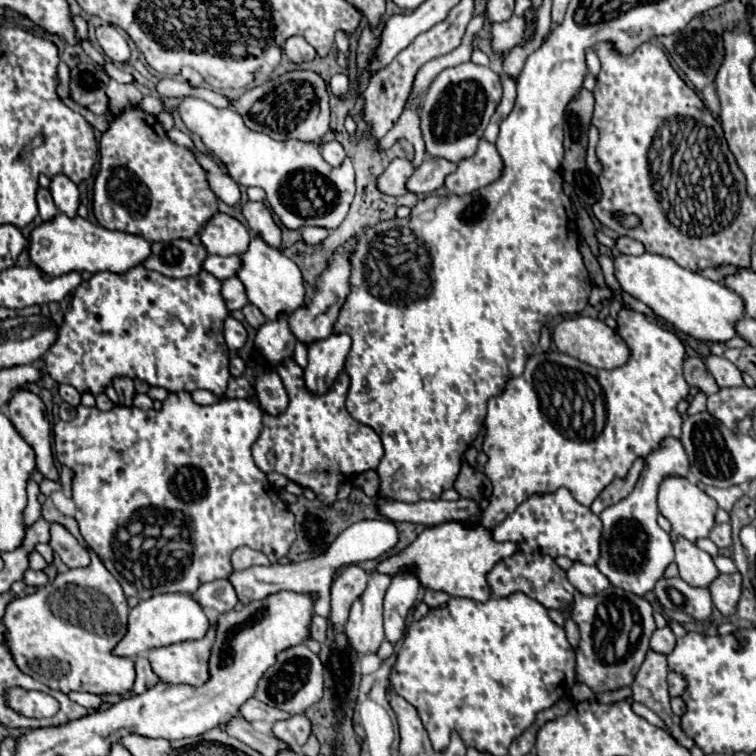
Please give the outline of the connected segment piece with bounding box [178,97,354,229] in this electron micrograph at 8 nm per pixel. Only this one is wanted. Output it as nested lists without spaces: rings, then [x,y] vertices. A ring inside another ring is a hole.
[[[184,97],[178,105],[178,113],[184,125],[200,135],[212,155],[226,165],[228,175],[238,185],[254,185],[266,191],[266,203],[284,227],[298,229],[302,225],[318,225],[336,229],[344,221],[354,197],[354,169],[350,159],[340,167],[332,167],[322,159],[318,145],[296,139],[272,141],[268,135],[248,129],[240,113],[232,107],[218,109],[204,99]]]

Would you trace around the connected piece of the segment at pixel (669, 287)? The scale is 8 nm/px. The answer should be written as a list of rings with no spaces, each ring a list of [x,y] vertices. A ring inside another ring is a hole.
[[[642,253],[638,257],[634,255],[618,255],[614,257],[614,275],[620,283],[620,287],[646,303],[658,317],[674,325],[678,331],[698,339],[698,341],[726,341],[736,335],[734,321],[744,317],[744,309],[740,303],[740,297],[724,287],[722,283],[714,283],[710,279],[700,277],[698,273],[682,269],[676,261],[670,257],[654,255],[654,253]],[[690,295],[702,295],[696,297],[696,301]]]

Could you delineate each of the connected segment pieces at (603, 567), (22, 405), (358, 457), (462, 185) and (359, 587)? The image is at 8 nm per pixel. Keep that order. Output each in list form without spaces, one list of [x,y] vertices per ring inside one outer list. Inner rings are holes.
[[[664,441],[664,445],[652,451],[646,457],[646,467],[640,473],[640,481],[636,489],[616,505],[604,509],[600,513],[602,521],[602,537],[600,537],[600,559],[596,567],[612,581],[612,585],[628,589],[636,595],[646,595],[654,589],[656,581],[664,575],[668,565],[674,561],[674,547],[672,537],[658,527],[658,507],[656,507],[656,493],[658,485],[668,475],[688,475],[688,459],[680,441]]]
[[[16,389],[12,399],[8,401],[8,417],[18,429],[18,433],[34,447],[36,451],[36,469],[46,477],[58,481],[58,471],[52,463],[50,451],[50,427],[44,417],[42,399],[28,391]]]
[[[294,357],[282,361],[276,371],[282,377],[290,403],[280,415],[270,415],[262,409],[262,433],[252,445],[252,459],[260,471],[282,473],[290,481],[312,489],[324,505],[332,505],[338,501],[338,487],[344,481],[378,467],[384,457],[382,439],[372,427],[358,423],[348,413],[344,397],[350,387],[350,377],[346,371],[336,377],[324,395],[312,393],[306,387],[304,371]]]
[[[480,141],[472,157],[462,159],[458,169],[446,177],[446,189],[454,195],[468,195],[492,181],[502,173],[502,161],[496,147],[488,141]]]
[[[346,565],[338,575],[338,579],[334,581],[330,591],[332,611],[328,621],[334,625],[336,631],[344,629],[344,623],[348,619],[348,609],[352,601],[356,601],[356,597],[360,597],[360,593],[366,589],[366,583],[368,583],[368,575],[360,565]]]

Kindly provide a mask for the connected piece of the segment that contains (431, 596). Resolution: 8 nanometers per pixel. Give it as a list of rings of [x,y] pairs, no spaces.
[[[426,589],[426,591],[424,591],[424,603],[426,603],[428,607],[440,607],[440,605],[444,605],[448,599],[450,599],[450,595],[444,593],[444,591],[432,591],[432,589]]]

